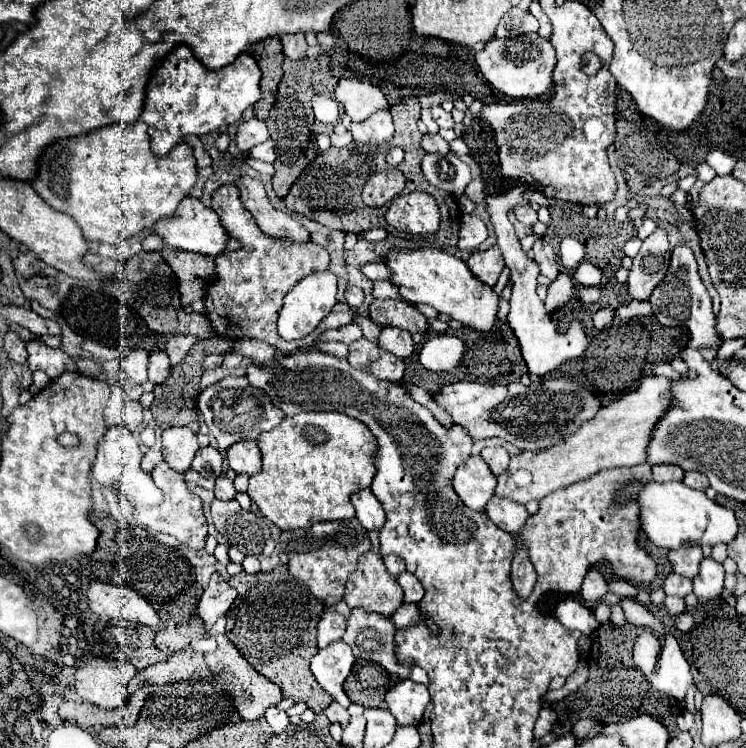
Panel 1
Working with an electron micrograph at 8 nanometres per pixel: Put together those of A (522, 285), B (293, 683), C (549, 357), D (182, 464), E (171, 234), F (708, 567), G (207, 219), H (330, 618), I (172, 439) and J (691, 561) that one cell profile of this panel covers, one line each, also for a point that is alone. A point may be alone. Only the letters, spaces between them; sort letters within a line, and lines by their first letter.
A C
B
D I
E G
F
H
J

